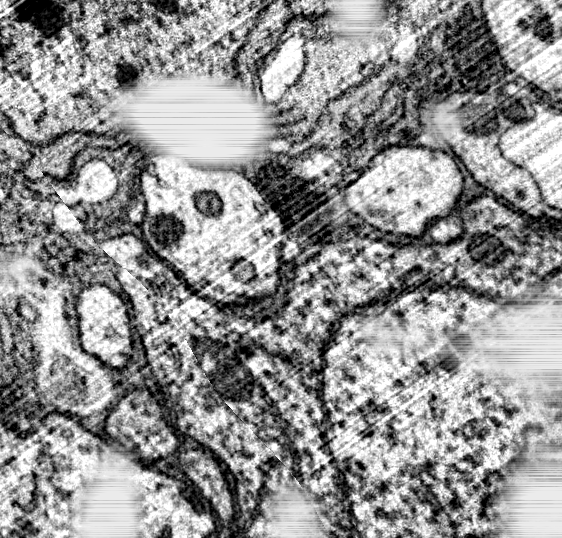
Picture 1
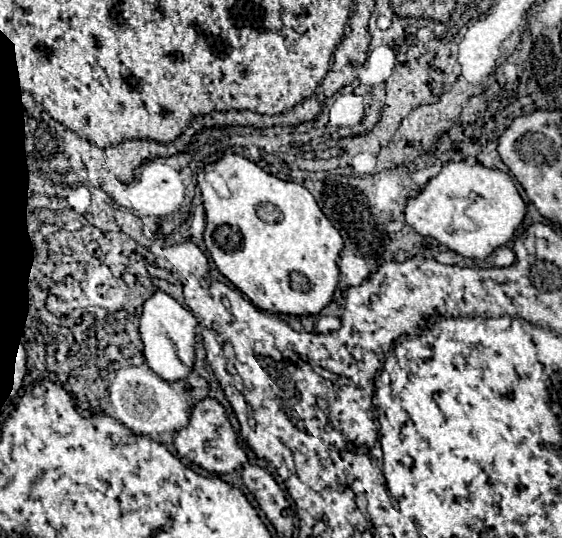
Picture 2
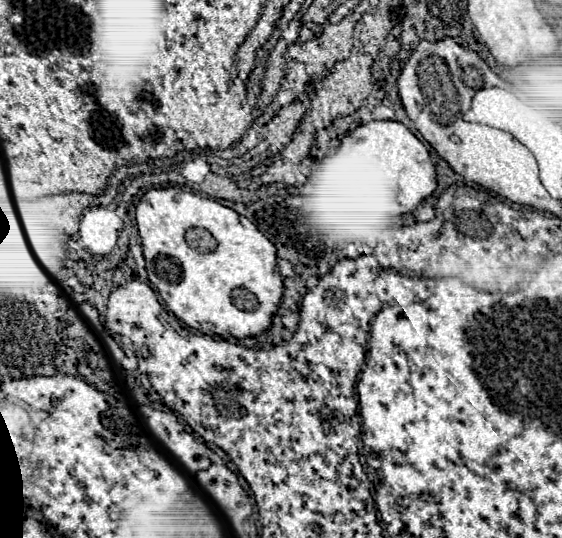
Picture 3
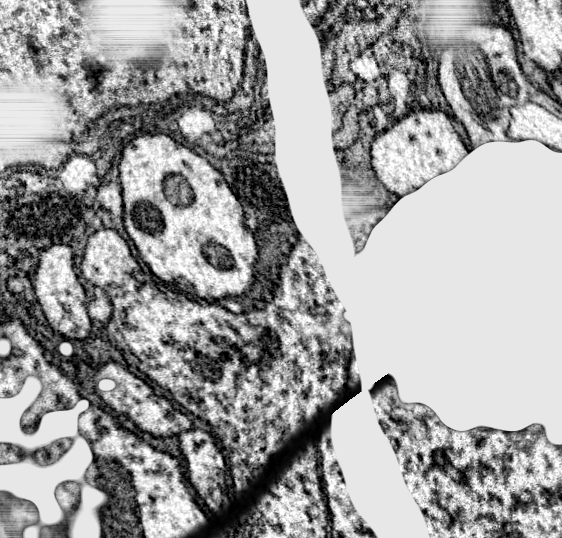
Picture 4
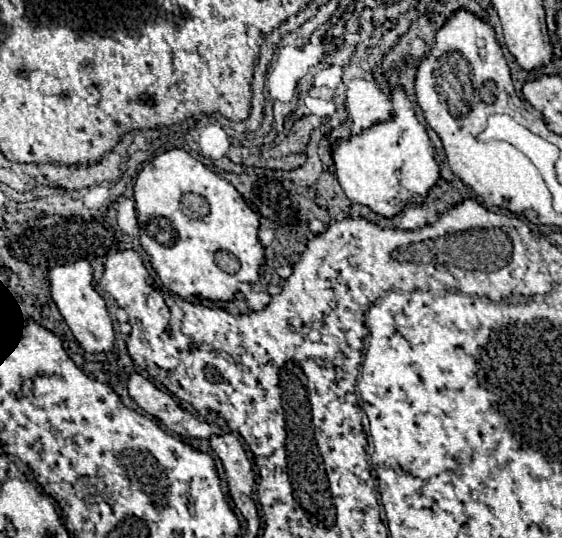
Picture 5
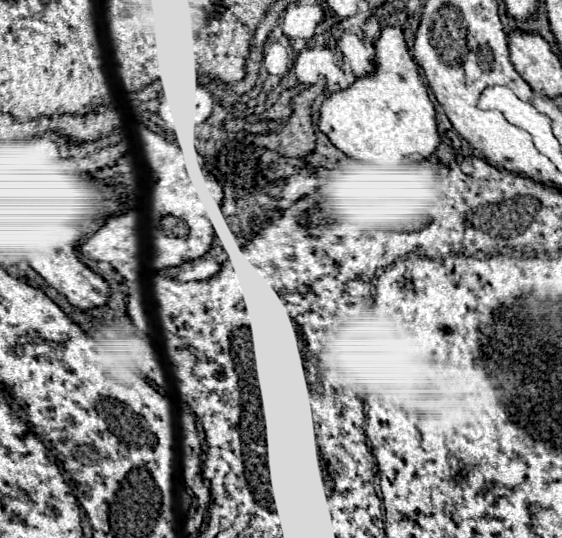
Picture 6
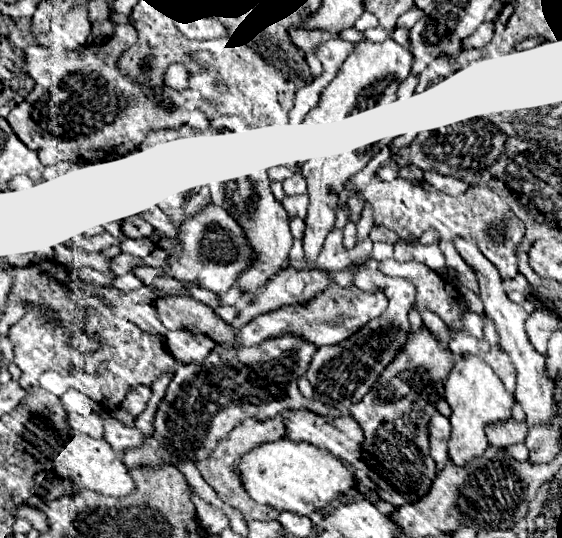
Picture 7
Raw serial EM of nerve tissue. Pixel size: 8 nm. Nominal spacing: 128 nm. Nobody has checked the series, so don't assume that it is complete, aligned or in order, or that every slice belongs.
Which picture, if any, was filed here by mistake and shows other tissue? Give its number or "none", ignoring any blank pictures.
7

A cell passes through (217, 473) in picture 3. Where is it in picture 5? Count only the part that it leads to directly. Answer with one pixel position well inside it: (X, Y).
(239, 472)

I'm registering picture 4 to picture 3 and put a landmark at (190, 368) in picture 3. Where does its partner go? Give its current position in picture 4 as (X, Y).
(174, 335)

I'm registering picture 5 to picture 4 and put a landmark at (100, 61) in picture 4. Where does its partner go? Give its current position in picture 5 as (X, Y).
(121, 91)

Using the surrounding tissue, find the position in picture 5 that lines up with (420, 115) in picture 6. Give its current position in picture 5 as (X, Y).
(415, 144)

